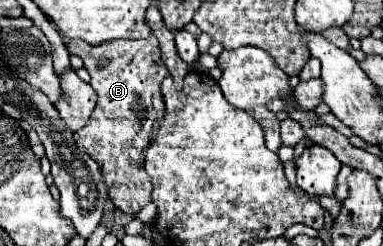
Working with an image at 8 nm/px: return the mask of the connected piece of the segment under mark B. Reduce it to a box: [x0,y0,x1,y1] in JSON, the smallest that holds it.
[68,36,168,216]

